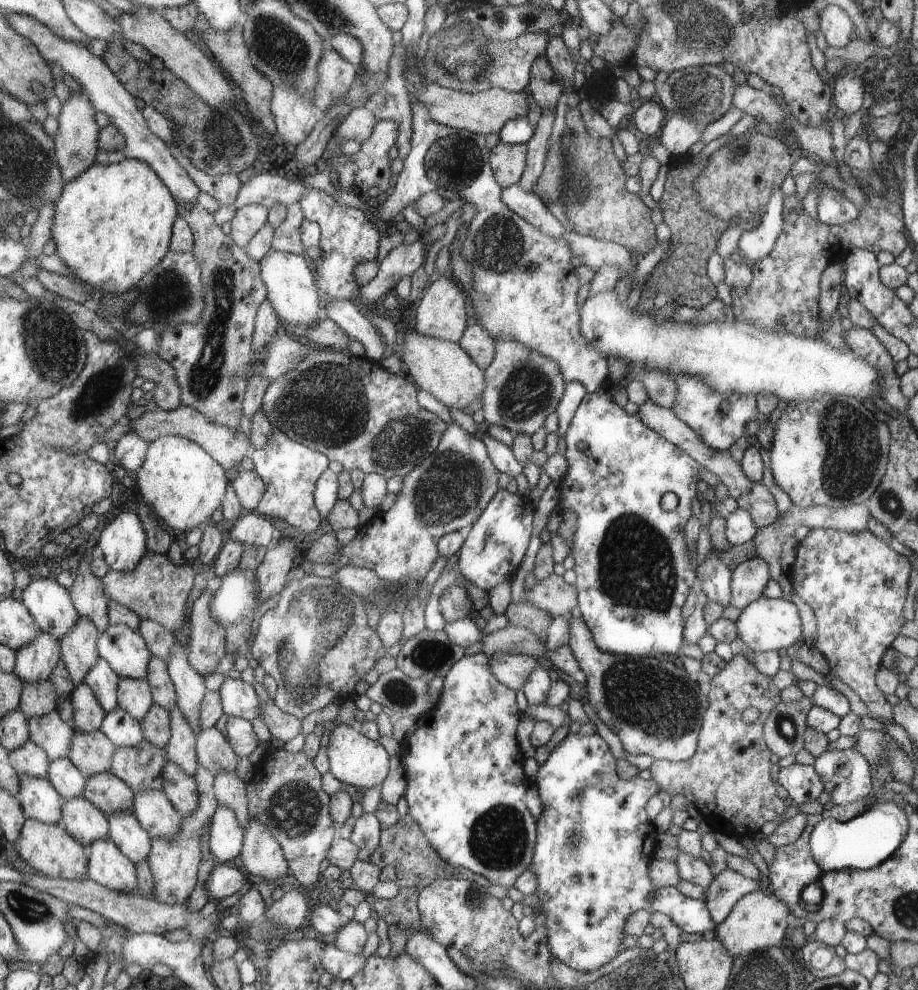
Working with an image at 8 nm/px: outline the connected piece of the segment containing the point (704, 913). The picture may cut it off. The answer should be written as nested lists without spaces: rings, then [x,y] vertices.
[[[579,733],[567,735],[552,750],[546,763],[539,767],[540,770],[538,770],[538,776],[536,776],[534,784],[543,803],[543,814],[539,817],[538,843],[535,845],[534,862],[529,870],[536,874],[539,884],[535,894],[542,901],[542,906],[538,910],[534,909],[534,911],[536,915],[542,912],[547,913],[544,925],[547,929],[550,951],[554,954],[555,958],[558,958],[563,964],[576,971],[599,970],[620,953],[620,944],[622,944],[622,938],[624,938],[623,927],[625,926],[625,921],[630,914],[640,910],[646,910],[649,914],[656,912],[666,914],[684,934],[697,932],[703,934],[709,930],[715,930],[717,925],[712,921],[711,913],[708,911],[707,905],[702,898],[684,897],[684,894],[681,894],[676,887],[656,887],[652,883],[650,873],[648,873],[648,864],[650,864],[650,858],[654,854],[654,844],[656,844],[656,828],[652,826],[652,822],[648,822],[644,806],[648,804],[648,801],[654,794],[658,793],[658,790],[661,790],[660,786],[632,786],[630,780],[625,780],[618,776],[618,772],[616,772],[616,758],[610,752],[608,744],[602,738],[586,738],[586,736],[582,736]]]

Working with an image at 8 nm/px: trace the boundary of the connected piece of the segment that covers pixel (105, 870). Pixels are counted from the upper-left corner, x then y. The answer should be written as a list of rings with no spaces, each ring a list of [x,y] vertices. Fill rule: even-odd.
[[[109,836],[104,839],[97,839],[87,846],[90,853],[90,868],[88,876],[90,880],[101,886],[110,888],[112,891],[124,893],[125,895],[135,894],[137,889],[137,873],[134,862],[131,862],[122,852],[118,845]]]

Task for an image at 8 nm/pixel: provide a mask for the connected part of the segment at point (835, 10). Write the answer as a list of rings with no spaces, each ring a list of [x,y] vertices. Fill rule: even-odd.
[[[834,5],[826,6],[819,12],[819,22],[829,47],[843,48],[850,43],[854,24],[842,8]]]

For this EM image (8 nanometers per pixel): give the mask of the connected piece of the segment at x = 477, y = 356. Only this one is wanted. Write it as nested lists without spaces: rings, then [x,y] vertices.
[[[478,322],[468,326],[459,344],[482,371],[491,367],[497,350],[496,343],[491,334]]]

